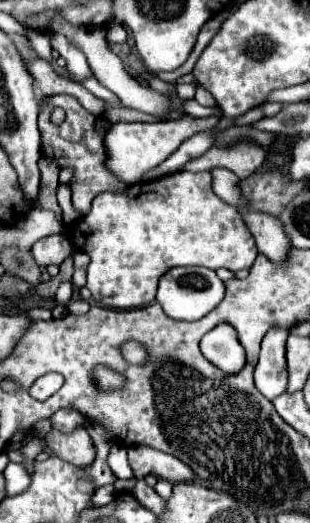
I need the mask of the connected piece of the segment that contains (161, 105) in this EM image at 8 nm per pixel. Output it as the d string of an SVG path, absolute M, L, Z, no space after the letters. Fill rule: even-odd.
M56 18L54 24L52 24L52 30L54 32L60 32L64 34L70 42L74 42L88 58L88 64L92 68L92 74L98 78L98 82L102 86L106 86L108 90L112 90L126 108L134 108L134 110L140 110L140 112L146 112L146 114L154 114L154 116L160 116L160 114L166 114L170 110L170 100L158 92L154 92L152 88L148 86L142 86L138 84L136 78L132 78L126 70L124 70L124 64L122 60L110 50L108 42L106 42L106 30L104 28L96 28L96 30L88 30L88 28L74 28L72 24L64 22L62 18Z

